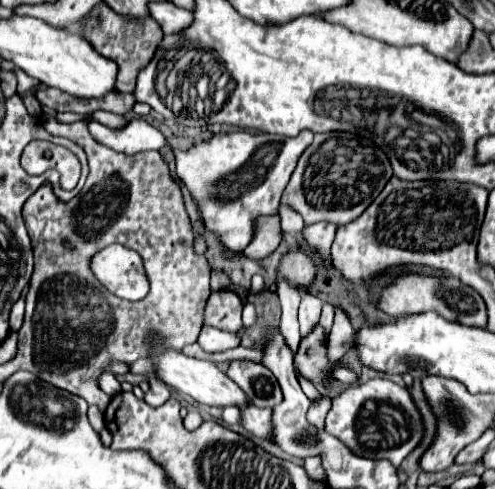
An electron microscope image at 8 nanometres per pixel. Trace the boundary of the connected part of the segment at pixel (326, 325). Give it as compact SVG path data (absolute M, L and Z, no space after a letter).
M324 302L319 323L324 328L326 337L328 337L330 334L330 330L334 320L334 315L334 307L332 307L330 303Z

